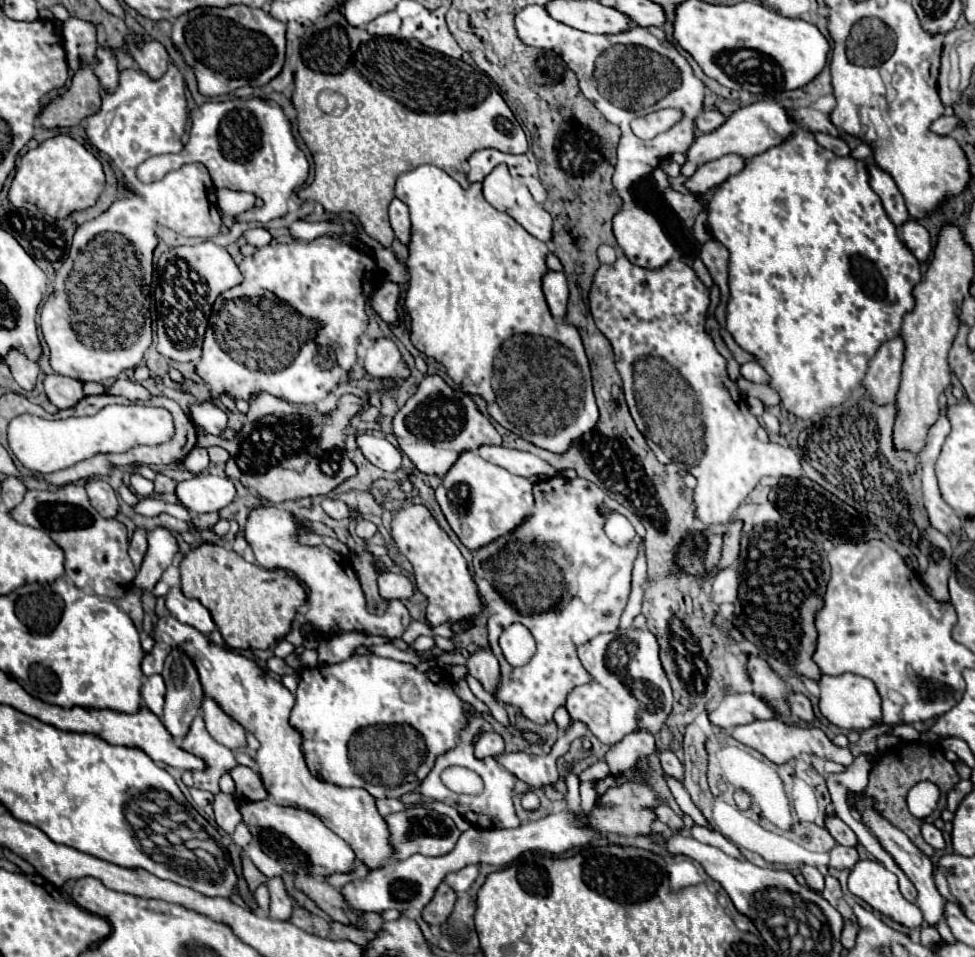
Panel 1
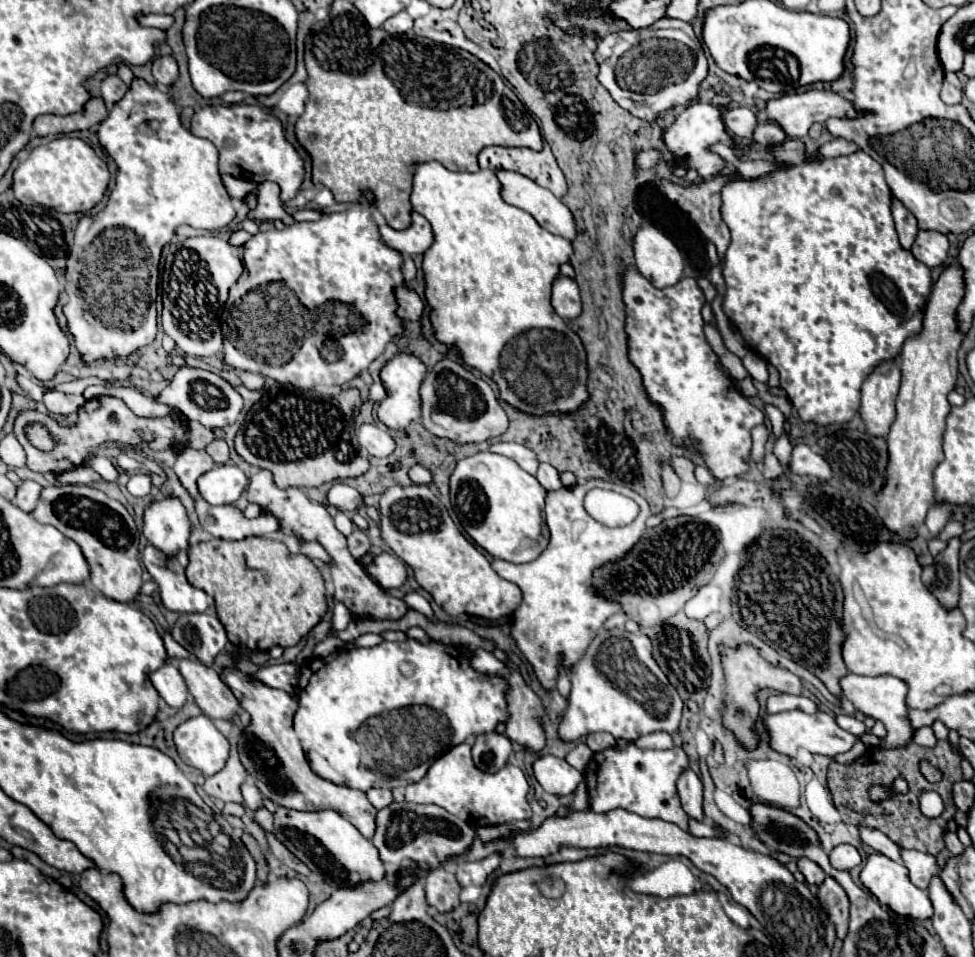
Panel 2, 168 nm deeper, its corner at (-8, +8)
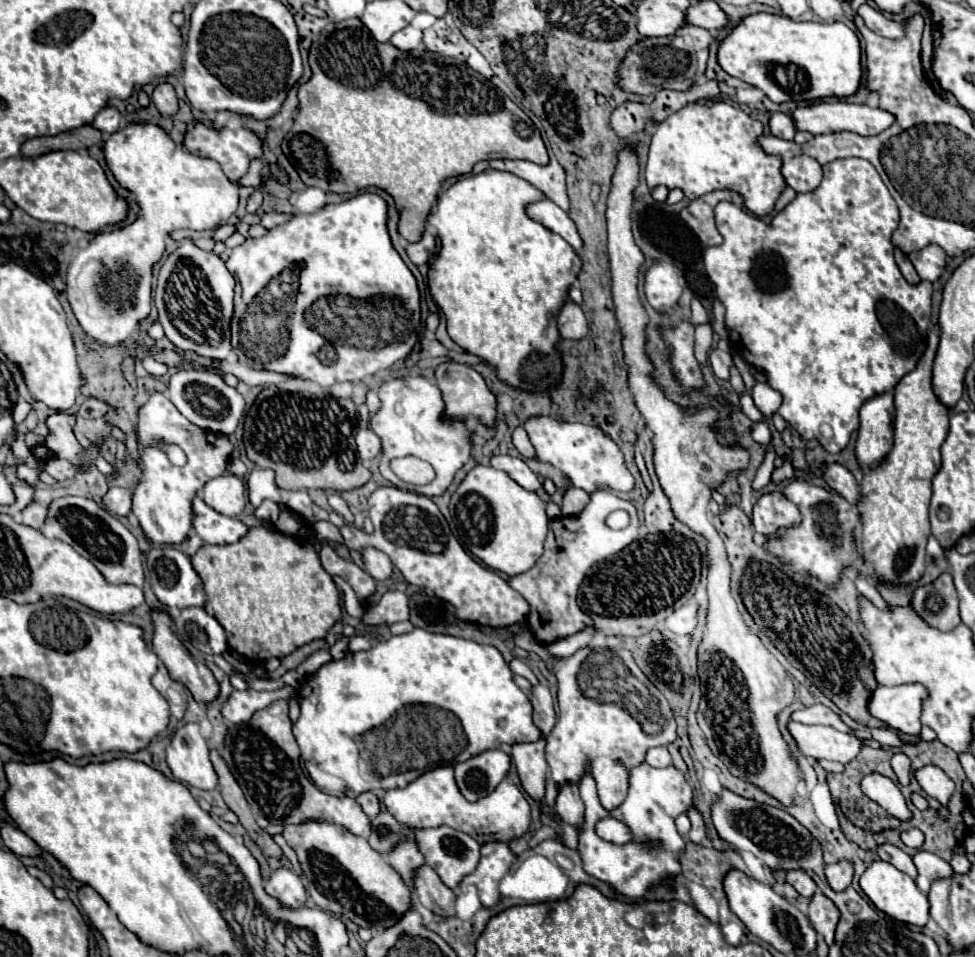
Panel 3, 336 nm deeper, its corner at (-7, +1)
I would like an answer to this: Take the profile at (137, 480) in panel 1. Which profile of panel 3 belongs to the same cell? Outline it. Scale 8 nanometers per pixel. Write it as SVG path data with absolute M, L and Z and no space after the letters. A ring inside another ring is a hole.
M109 488L103 496L103 504L115 516L127 516L131 510L131 492L125 488Z

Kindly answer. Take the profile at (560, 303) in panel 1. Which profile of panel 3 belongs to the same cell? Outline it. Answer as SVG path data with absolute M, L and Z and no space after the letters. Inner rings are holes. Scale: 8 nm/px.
M571 300L563 306L563 310L557 318L557 324L559 324L559 334L565 340L581 340L589 332L583 310L577 304L573 304Z

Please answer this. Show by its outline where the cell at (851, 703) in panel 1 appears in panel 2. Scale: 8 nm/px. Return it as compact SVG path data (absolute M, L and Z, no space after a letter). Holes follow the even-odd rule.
M848 673L846 677L840 679L840 687L842 687L842 695L856 707L856 711L860 711L866 717L872 717L876 721L882 721L886 725L887 735L881 741L882 749L902 747L912 741L912 729L908 723L908 707L906 707L908 687L904 681L900 681L892 675L866 677L866 675Z

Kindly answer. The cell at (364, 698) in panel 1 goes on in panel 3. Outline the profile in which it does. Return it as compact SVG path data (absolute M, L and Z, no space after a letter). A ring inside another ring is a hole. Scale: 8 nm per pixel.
M413 628L411 632L407 634L397 634L397 636L391 636L379 644L375 644L373 648L365 650L365 652L347 652L341 660L337 662L329 662L325 666L321 666L311 678L307 678L307 682L299 688L299 706L301 706L301 716L299 720L293 724L293 736L301 748L301 762L311 762L315 764L321 772L325 774L331 774L331 776L337 776L343 780L345 784L345 796L349 798L355 798L359 796L361 792L369 792L369 790L389 790L389 788L401 788L401 786L407 786L409 782L413 782L415 778L419 778L421 774L425 774L427 770L433 770L437 766L449 766L451 760L449 758L449 744L447 744L447 732L437 728L435 720L433 720L433 714L429 712L431 708L427 706L437 706L439 710L445 710L445 712L451 712L459 724L461 724L461 762L485 752L485 750L491 750L491 748L499 748L501 744L519 744L519 742L537 742L541 738L541 730L535 726L533 722L533 706L527 698L527 694L515 684L513 680L513 672L509 668L509 662L505 662L505 658L501 656L501 652L495 648L495 646L483 646L483 644L477 644L473 640L465 640L465 638L457 638L457 636L447 636L447 634L431 634L427 630L421 630L421 628ZM417 706L417 714L407 714L407 710L415 710Z

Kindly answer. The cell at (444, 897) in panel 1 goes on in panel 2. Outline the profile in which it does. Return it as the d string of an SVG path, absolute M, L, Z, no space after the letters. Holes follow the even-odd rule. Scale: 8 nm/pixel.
M438 867L430 869L426 875L426 899L428 905L436 907L440 913L448 913L460 905L460 885L452 871Z

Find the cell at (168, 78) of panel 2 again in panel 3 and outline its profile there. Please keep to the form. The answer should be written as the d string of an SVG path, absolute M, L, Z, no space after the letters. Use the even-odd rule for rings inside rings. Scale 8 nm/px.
M163 82L155 88L153 96L151 96L153 104L157 106L157 110L163 114L163 116L173 116L179 112L179 102L177 102L177 96L175 96L175 90L171 84Z

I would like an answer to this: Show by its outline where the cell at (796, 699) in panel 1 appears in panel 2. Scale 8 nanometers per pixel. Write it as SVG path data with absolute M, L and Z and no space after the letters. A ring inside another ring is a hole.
M740 645L736 649L726 649L720 647L724 657L722 657L722 665L724 665L724 673L726 673L726 707L724 707L724 725L734 731L734 735L748 747L754 749L756 747L756 735L752 733L752 723L758 717L758 703L754 699L754 693L758 689L770 687L776 689L780 693L802 693L802 681L792 675L786 669L780 667L772 667L768 661L764 661L758 655L758 649L752 645Z

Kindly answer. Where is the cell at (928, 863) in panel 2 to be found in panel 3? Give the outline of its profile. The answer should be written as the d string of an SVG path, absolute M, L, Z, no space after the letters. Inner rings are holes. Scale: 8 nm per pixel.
M919 850L915 856L913 856L913 862L919 870L919 876L917 876L917 886L921 892L929 892L931 884L939 878L949 878L953 876L953 868L949 866L949 862L945 862L943 858L939 858L937 854L933 852L925 852L925 850Z

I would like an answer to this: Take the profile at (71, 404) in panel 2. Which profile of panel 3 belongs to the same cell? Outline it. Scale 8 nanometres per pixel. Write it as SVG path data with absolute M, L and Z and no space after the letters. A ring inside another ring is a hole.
M57 412L57 414L49 416L49 420L47 420L49 436L45 440L45 446L55 456L65 458L73 464L81 464L83 448L79 446L79 442L73 436L73 424L75 424L75 416L69 416L65 412Z

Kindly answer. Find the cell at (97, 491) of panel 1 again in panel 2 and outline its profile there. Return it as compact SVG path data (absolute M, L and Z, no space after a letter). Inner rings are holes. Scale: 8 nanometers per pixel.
M76 467L72 471L64 471L62 475L56 475L56 479L60 483L82 483L82 485L88 485L88 483L106 483L94 469L90 467Z

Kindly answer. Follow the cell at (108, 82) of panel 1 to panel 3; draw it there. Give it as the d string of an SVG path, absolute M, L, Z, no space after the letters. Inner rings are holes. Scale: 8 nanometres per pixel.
M107 108L107 110L101 110L97 116L95 116L95 120L91 122L91 126L93 128L97 128L99 132L105 132L105 134L113 134L113 132L117 132L119 128L121 128L121 114L115 110L115 108Z

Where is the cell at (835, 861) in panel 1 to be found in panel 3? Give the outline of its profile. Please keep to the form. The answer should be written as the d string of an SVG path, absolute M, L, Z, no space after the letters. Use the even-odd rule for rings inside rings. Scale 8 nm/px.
M845 860L837 862L837 864L829 864L829 866L825 866L825 878L827 878L829 886L835 892L841 892L841 890L845 890L851 884L853 866L849 862L845 862Z

